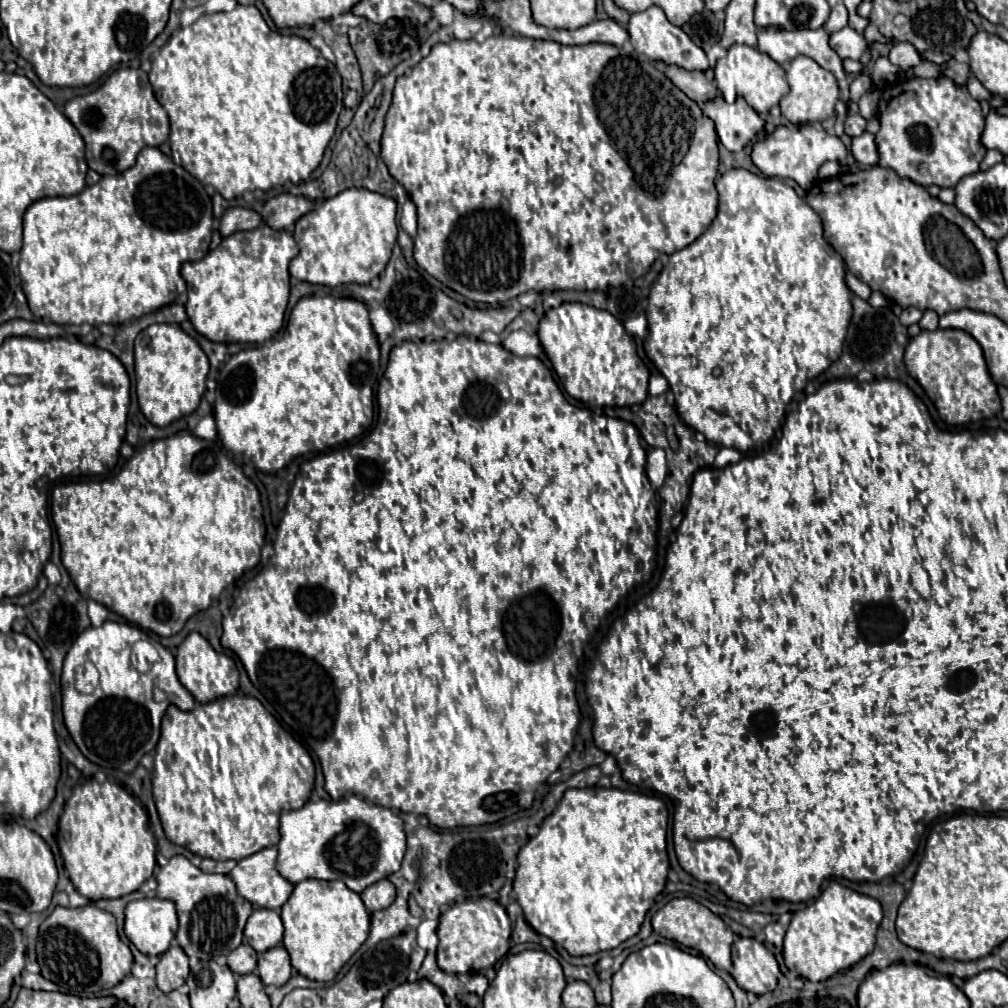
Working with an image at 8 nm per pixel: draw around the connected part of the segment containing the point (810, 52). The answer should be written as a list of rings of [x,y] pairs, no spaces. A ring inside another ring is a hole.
[[[822,27],[814,31],[776,31],[758,29],[758,51],[772,57],[776,63],[792,61],[798,55],[814,59],[820,67],[834,73],[836,79],[848,77],[840,55],[828,45],[830,33]]]

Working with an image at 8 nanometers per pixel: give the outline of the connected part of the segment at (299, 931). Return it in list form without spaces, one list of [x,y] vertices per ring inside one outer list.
[[[306,879],[294,885],[290,899],[282,905],[284,947],[290,953],[292,967],[314,981],[332,981],[344,963],[366,941],[370,929],[370,913],[358,893],[340,881]]]

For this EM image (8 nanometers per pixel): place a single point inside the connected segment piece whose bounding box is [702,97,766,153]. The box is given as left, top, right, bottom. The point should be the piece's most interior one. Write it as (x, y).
(738, 124)

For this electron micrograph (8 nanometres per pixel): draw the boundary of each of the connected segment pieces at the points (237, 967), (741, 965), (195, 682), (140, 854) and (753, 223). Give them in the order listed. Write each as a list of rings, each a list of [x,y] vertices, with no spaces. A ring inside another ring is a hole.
[[[244,941],[236,951],[232,951],[228,955],[228,967],[232,969],[232,973],[236,975],[246,975],[246,973],[254,973],[256,971],[256,951]]]
[[[736,937],[732,945],[732,977],[750,993],[762,995],[776,987],[780,969],[774,955],[756,939]]]
[[[190,633],[178,647],[176,673],[182,685],[194,695],[198,703],[208,703],[218,697],[234,695],[238,691],[238,671],[234,667],[234,659],[216,653],[200,633]]]
[[[90,778],[76,785],[72,797],[64,805],[64,813],[58,822],[58,833],[59,849],[68,877],[70,881],[74,879],[76,891],[88,897],[90,901],[118,899],[122,895],[136,891],[146,879],[153,876],[156,847],[154,847],[154,833],[148,827],[148,815],[144,807],[124,787],[116,785],[116,782],[107,779],[98,783],[94,778]]]
[[[730,169],[720,179],[716,179],[716,189],[720,195],[718,215],[710,223],[710,227],[688,247],[674,251],[654,281],[650,295],[648,295],[648,339],[644,341],[644,349],[648,357],[654,361],[654,365],[660,369],[660,373],[668,379],[670,391],[674,393],[676,409],[680,417],[686,421],[688,427],[694,431],[704,433],[704,437],[710,443],[716,443],[720,447],[732,447],[740,453],[746,453],[754,447],[760,447],[768,443],[774,435],[774,431],[782,425],[782,419],[786,415],[786,407],[792,401],[796,391],[802,391],[806,383],[814,377],[818,377],[822,371],[830,367],[832,361],[840,357],[842,343],[848,333],[848,323],[852,319],[852,291],[846,285],[846,267],[844,259],[832,249],[832,245],[822,237],[822,221],[820,217],[808,207],[792,187],[784,185],[778,177],[762,177],[754,175],[746,169]],[[714,367],[720,367],[722,373],[718,377],[712,375]]]

